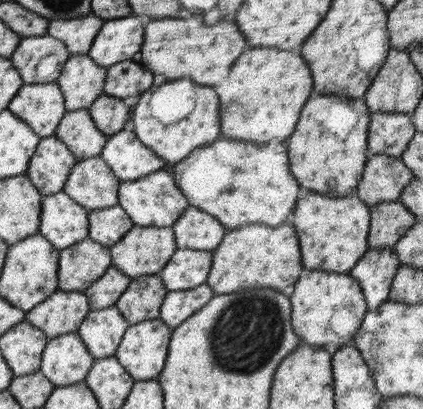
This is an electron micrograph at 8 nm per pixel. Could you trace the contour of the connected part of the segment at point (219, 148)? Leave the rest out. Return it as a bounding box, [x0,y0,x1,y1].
[174,140,298,230]

